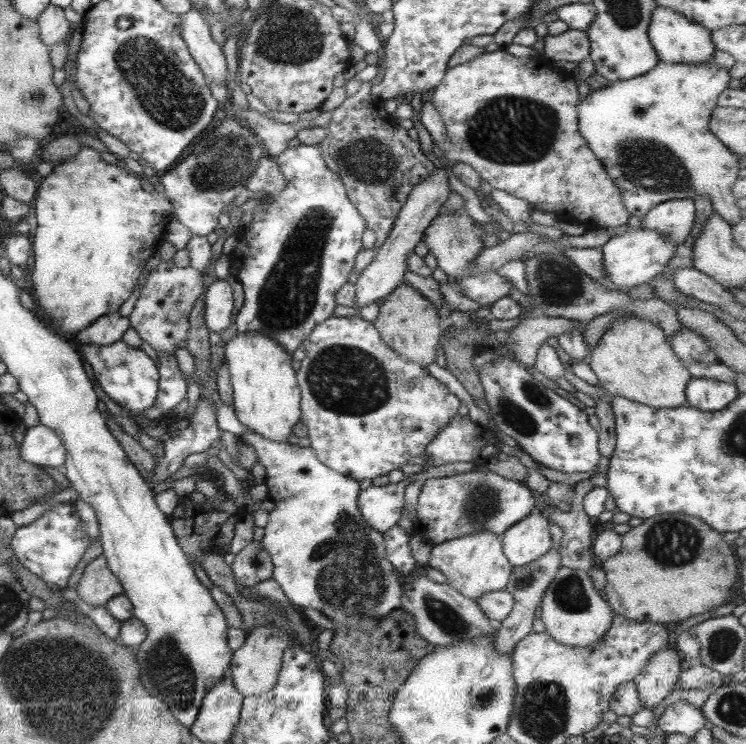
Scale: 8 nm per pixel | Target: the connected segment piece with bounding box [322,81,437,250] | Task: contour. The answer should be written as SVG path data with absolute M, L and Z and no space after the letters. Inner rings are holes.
M362 81L353 95L345 97L344 101L331 111L329 122L323 126L325 138L322 143L328 156L337 163L338 175L347 198L363 218L366 228L375 233L374 249L377 250L387 239L410 190L435 172L437 164L427 160L419 149L418 141L409 138L407 130L399 127L393 115L383 109L383 100L371 94L371 86L369 81Z

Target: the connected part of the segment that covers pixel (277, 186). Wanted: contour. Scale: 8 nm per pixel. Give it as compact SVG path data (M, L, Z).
M265 155L257 159L255 171L247 179L245 189L253 192L263 190L266 194L273 195L283 188L285 188L285 176L279 172L276 162Z

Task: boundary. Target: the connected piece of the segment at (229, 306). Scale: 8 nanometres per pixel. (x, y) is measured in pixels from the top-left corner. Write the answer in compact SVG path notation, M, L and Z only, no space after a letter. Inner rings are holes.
M222 279L209 284L204 292L204 320L207 330L221 334L231 324L233 312L232 290Z

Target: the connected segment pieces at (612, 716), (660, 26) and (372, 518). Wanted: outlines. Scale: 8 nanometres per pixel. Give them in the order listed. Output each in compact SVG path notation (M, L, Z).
M635 681L623 682L611 694L608 710L601 714L600 722L610 725L615 723L617 716L632 717L636 712L642 710L642 706L636 692Z
M653 6L653 12L649 14L650 24L647 28L647 38L657 52L657 58L661 62L685 62L685 64L703 64L713 57L712 40L710 32L703 26L688 22L683 14L673 12L665 6Z
M403 480L396 483L389 482L382 486L370 485L360 490L357 506L370 528L384 533L397 523L403 510L406 485L406 481Z

